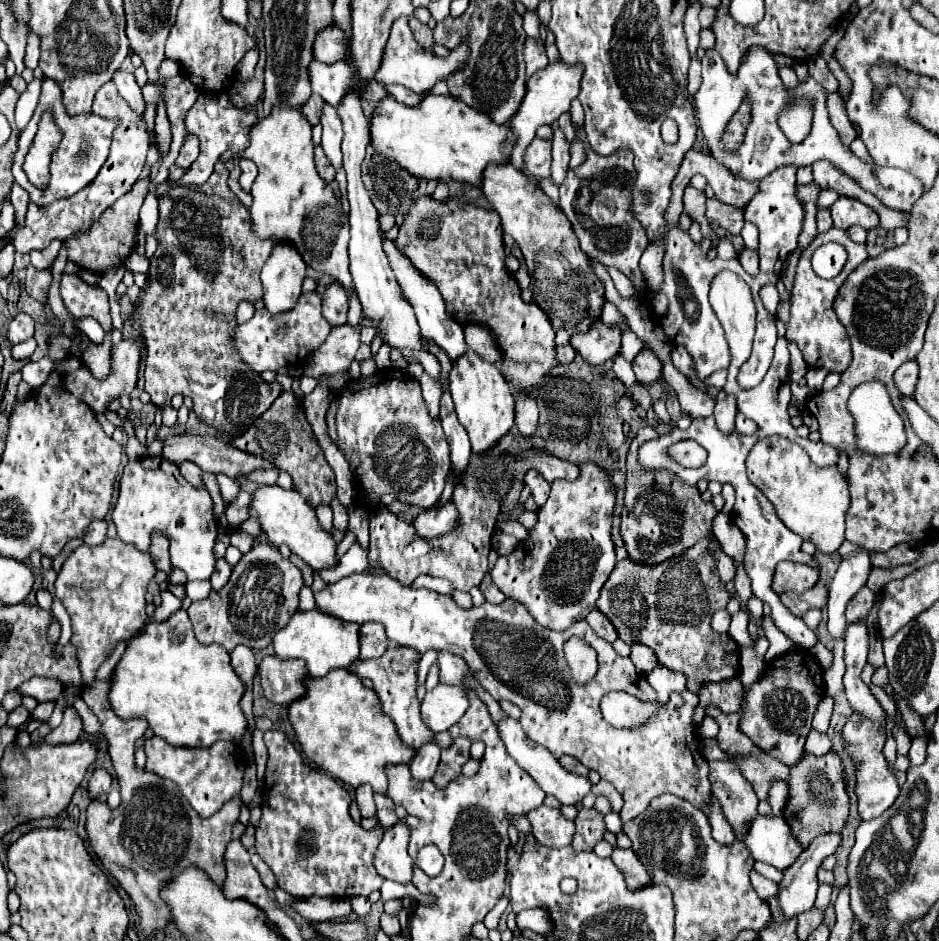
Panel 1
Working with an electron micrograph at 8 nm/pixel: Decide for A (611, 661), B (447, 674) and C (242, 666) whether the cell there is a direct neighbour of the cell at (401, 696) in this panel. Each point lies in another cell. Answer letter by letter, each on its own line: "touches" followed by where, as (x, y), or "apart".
A: touches (408, 646)
B: apart
C: apart

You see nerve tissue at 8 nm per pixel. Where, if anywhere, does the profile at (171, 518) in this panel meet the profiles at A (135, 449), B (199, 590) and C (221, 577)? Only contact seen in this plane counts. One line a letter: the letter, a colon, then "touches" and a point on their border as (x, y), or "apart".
A: touches (138, 458)
B: touches (198, 579)
C: touches (214, 569)

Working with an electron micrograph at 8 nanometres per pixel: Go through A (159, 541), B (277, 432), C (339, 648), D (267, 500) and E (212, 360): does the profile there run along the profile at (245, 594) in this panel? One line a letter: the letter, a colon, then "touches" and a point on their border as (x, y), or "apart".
A: apart
B: apart
C: touches (283, 627)
D: touches (270, 543)
E: apart

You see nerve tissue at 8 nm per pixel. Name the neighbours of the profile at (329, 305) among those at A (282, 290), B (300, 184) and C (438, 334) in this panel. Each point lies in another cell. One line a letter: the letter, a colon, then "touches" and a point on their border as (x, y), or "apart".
A: apart
B: touches (341, 284)
C: apart

